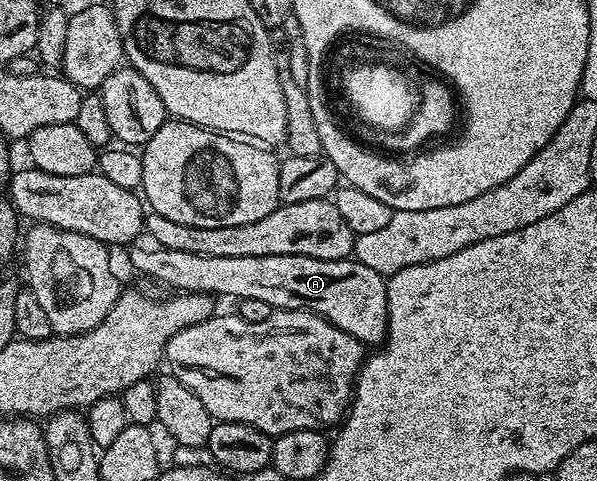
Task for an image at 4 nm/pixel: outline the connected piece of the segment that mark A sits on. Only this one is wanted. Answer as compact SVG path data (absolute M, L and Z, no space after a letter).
M134 242L128 245L129 264L137 272L158 280L181 294L200 292L214 297L233 296L234 301L256 298L267 302L275 310L303 310L322 316L339 326L363 346L384 345L389 335L389 307L387 306L386 277L371 266L363 266L356 258L323 261L321 258L299 254L278 254L266 257L205 257L203 254L184 253Z

